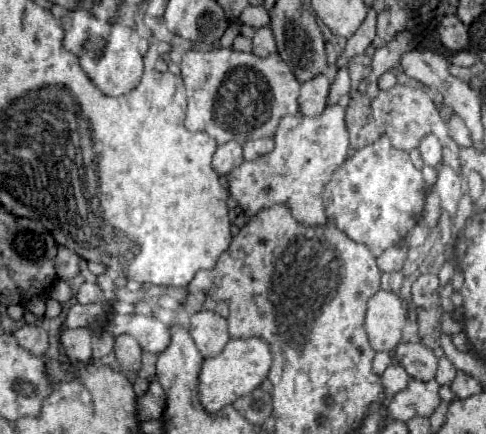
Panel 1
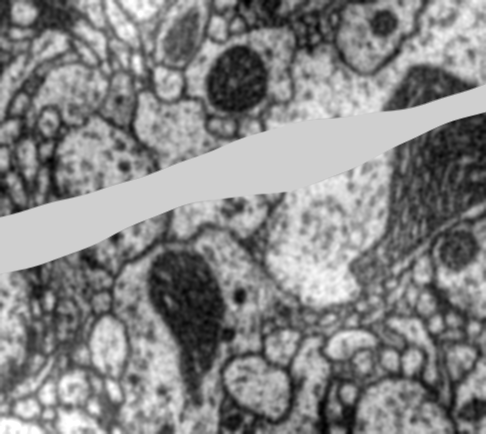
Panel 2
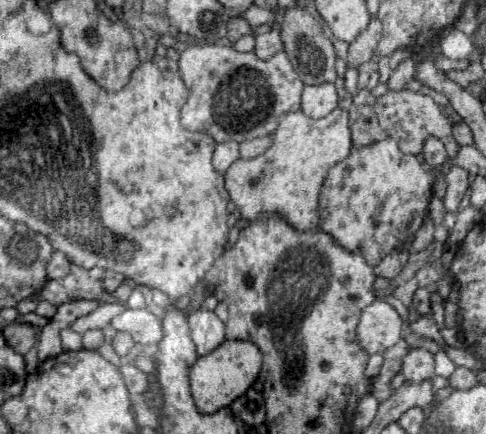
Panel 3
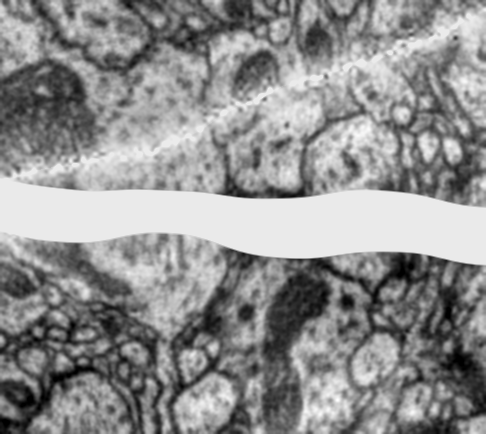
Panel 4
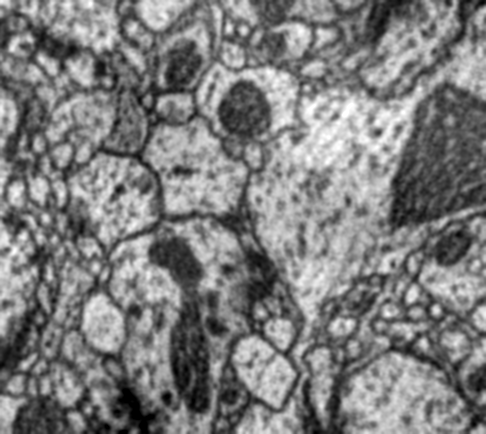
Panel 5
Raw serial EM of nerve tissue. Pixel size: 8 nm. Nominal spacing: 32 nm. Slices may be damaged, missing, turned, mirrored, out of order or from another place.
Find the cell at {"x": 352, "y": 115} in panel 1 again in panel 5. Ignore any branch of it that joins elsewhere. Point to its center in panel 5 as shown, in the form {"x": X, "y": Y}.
{"x": 130, "y": 136}

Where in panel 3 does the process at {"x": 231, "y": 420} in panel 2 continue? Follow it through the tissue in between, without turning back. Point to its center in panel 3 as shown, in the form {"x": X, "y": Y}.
{"x": 250, "y": 410}

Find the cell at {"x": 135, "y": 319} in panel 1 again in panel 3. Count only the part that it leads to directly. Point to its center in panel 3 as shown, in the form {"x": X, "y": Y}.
{"x": 144, "y": 328}

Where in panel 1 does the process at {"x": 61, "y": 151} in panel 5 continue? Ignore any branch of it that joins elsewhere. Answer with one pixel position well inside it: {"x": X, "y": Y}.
{"x": 430, "y": 150}

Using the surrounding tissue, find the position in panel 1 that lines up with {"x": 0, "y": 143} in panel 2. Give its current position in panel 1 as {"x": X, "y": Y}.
{"x": 477, "y": 170}

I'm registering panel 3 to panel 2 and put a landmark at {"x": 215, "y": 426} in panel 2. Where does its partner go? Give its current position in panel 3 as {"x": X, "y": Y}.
{"x": 270, "y": 407}

